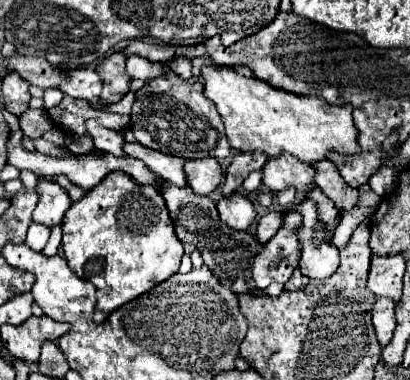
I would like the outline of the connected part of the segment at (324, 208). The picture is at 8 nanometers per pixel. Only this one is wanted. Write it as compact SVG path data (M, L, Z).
M313 188L313 190L307 192L303 198L311 200L311 202L317 206L317 212L319 212L319 214L317 214L317 220L325 224L325 230L327 230L325 240L331 242L331 236L333 236L333 232L335 232L335 228L337 228L337 224L339 224L339 218L341 218L339 210L337 210L335 204L321 192L321 188Z

